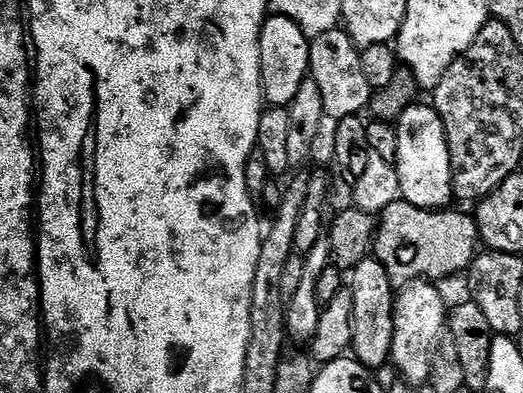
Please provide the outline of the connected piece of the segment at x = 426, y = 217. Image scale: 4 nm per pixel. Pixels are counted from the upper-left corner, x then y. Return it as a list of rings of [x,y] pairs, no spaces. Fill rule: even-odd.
[[[398,200],[378,215],[374,256],[386,268],[396,284],[417,280],[438,280],[463,275],[478,255],[481,245],[476,219],[453,208],[423,210],[414,204]]]

